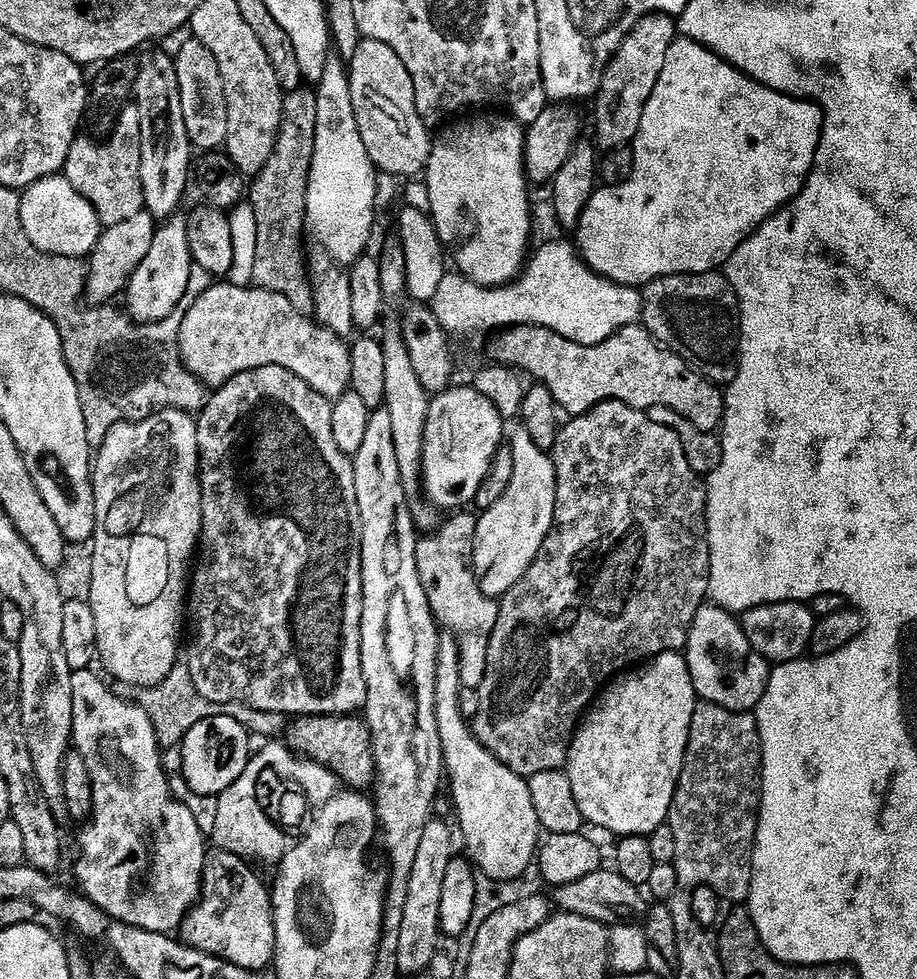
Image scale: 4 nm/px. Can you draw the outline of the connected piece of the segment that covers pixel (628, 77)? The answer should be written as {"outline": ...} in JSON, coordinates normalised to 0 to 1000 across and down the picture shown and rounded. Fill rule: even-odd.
{"outline":[[[708,18],[701,21],[700,31],[686,35],[676,45],[672,57],[663,64],[659,79],[648,99],[650,106],[650,143],[651,152],[660,156],[673,152],[684,152],[696,137],[700,125],[700,112],[709,104],[713,88],[726,67],[728,48],[739,39],[739,25],[733,18]]]}

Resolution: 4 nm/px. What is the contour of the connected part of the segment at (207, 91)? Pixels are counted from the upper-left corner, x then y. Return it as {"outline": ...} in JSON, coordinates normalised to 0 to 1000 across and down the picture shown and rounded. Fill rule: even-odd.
{"outline":[[[209,39],[206,40],[206,45],[197,47],[196,54],[191,54],[190,64],[198,104],[198,121],[210,152],[222,157],[231,157],[243,152],[249,141],[249,109],[242,80],[238,76],[238,63],[233,63],[225,47]]]}

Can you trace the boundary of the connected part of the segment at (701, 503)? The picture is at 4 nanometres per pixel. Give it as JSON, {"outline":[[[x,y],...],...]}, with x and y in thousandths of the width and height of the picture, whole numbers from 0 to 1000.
{"outline":[[[664,411],[662,413],[653,413],[651,417],[646,417],[638,421],[636,425],[630,425],[618,430],[621,433],[610,438],[606,443],[606,454],[602,457],[600,463],[602,467],[602,475],[606,481],[606,534],[603,543],[595,550],[595,554],[591,558],[591,562],[587,562],[587,570],[582,570],[582,574],[578,578],[578,582],[574,582],[574,586],[559,601],[556,602],[551,609],[544,614],[545,626],[543,627],[543,635],[539,639],[539,648],[534,648],[534,660],[530,668],[530,688],[526,693],[521,710],[523,710],[523,720],[519,723],[519,736],[514,736],[513,743],[523,761],[528,763],[533,770],[543,778],[547,778],[561,791],[578,795],[582,791],[591,791],[592,789],[610,789],[619,779],[619,762],[622,753],[627,749],[630,741],[634,739],[635,732],[638,730],[639,724],[649,716],[652,708],[668,693],[675,692],[677,688],[684,687],[686,684],[692,683],[695,680],[701,679],[708,674],[714,674],[721,670],[723,666],[742,666],[749,659],[750,644],[755,640],[755,636],[759,633],[759,625],[761,622],[769,620],[770,614],[773,612],[772,587],[774,586],[774,566],[772,565],[772,532],[770,530],[770,503],[767,497],[763,498],[760,487],[757,486],[749,474],[746,461],[743,458],[743,446],[737,446],[730,438],[731,436],[723,433],[712,433],[708,426],[701,421],[694,420],[692,417],[685,417],[680,413]]]}

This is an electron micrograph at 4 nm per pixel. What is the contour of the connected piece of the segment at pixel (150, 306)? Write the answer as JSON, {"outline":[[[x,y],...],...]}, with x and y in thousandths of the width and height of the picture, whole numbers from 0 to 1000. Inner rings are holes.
{"outline":[[[192,219],[170,234],[170,242],[164,247],[164,259],[155,264],[150,276],[142,284],[137,295],[140,315],[137,319],[149,331],[171,331],[185,322],[193,313],[202,309],[205,289],[209,286],[212,271],[205,251],[205,227]]]}

